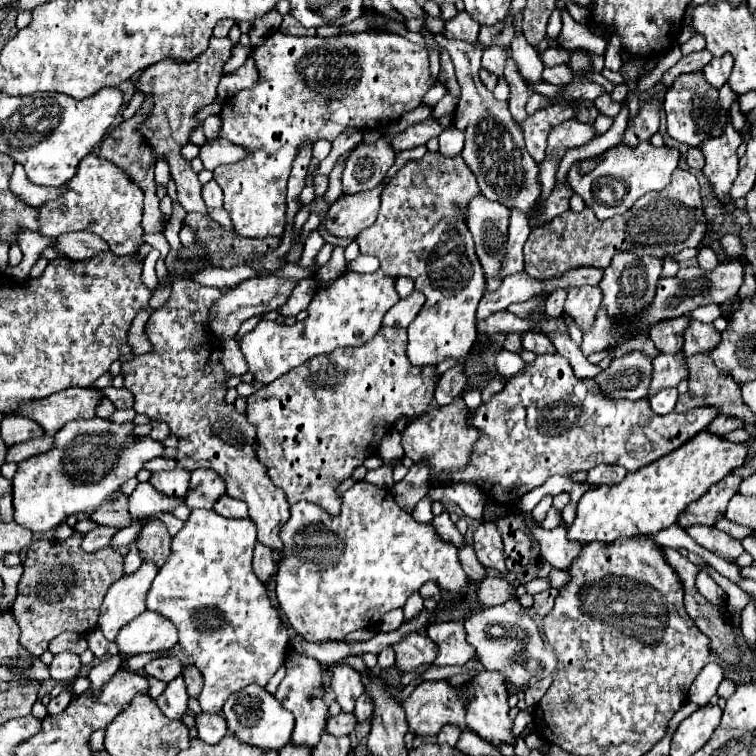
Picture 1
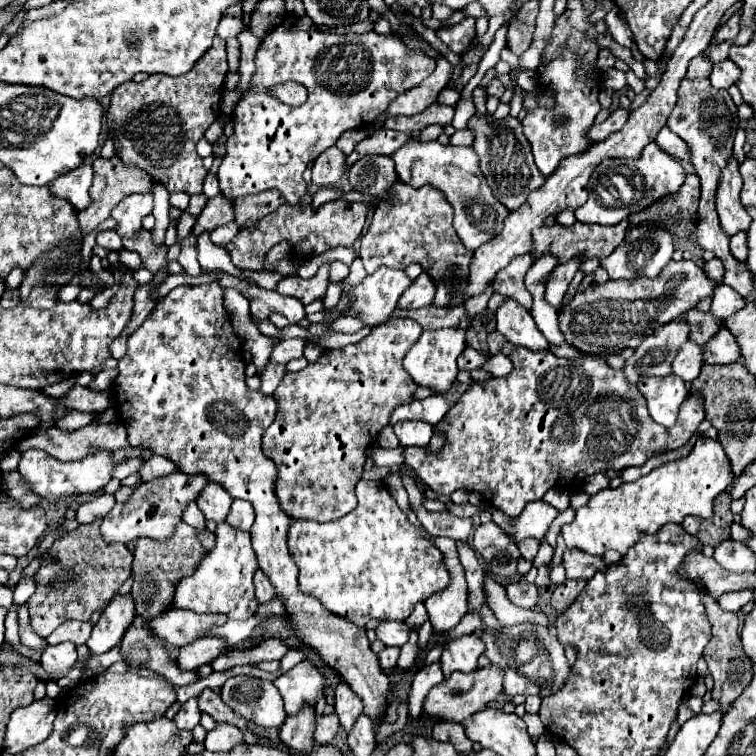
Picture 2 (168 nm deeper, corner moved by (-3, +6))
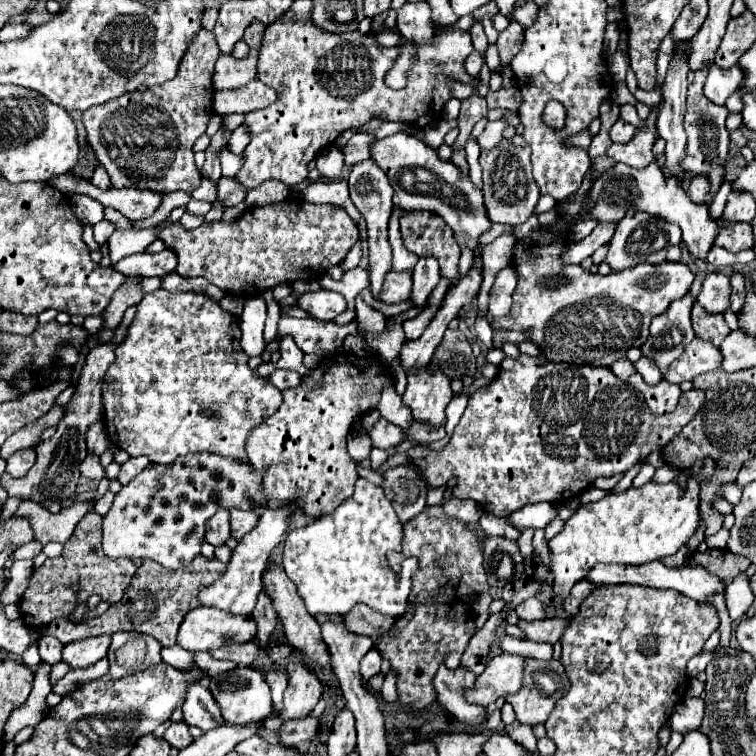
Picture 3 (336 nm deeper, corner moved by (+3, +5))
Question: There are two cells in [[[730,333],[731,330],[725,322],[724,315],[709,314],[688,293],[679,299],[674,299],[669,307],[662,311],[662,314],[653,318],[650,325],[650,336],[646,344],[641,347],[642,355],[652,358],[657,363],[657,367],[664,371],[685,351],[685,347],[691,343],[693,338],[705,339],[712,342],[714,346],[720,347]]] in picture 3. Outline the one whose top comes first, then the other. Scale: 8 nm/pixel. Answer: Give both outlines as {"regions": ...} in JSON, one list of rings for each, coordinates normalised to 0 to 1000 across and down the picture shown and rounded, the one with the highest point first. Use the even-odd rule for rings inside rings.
{"regions":[[[[905,389],[861,426],[860,444],[848,459],[849,470],[862,474],[876,491],[882,489],[921,446],[914,425],[917,405],[914,389]]],[[[921,398],[915,407],[914,425],[921,446],[937,450],[944,458],[952,459],[963,442],[967,440],[958,417],[938,415]]]]}

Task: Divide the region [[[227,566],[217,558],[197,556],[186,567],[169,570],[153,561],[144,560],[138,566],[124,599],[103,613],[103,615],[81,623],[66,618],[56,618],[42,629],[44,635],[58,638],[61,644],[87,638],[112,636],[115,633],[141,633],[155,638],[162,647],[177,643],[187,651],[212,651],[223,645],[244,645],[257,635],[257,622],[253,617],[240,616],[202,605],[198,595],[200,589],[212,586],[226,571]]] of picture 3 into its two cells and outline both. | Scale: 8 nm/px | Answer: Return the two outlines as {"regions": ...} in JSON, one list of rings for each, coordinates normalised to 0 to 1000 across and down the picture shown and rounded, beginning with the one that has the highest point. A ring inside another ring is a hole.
{"regions":[[[[261,735],[246,750],[224,754],[202,742],[190,741],[183,749],[164,792],[136,811],[136,813],[107,824],[87,817],[74,817],[56,832],[58,840],[77,844],[81,852],[112,847],[115,844],[148,841],[152,837],[187,837],[205,844],[214,856],[231,853],[237,829],[247,811],[265,804],[265,779],[280,775],[299,755],[300,749],[287,738]]],[[[266,800],[246,812],[237,829],[233,851],[247,861],[280,861],[292,858],[295,853],[329,851],[340,840],[340,832],[340,823],[335,816],[311,813],[282,802]]]]}

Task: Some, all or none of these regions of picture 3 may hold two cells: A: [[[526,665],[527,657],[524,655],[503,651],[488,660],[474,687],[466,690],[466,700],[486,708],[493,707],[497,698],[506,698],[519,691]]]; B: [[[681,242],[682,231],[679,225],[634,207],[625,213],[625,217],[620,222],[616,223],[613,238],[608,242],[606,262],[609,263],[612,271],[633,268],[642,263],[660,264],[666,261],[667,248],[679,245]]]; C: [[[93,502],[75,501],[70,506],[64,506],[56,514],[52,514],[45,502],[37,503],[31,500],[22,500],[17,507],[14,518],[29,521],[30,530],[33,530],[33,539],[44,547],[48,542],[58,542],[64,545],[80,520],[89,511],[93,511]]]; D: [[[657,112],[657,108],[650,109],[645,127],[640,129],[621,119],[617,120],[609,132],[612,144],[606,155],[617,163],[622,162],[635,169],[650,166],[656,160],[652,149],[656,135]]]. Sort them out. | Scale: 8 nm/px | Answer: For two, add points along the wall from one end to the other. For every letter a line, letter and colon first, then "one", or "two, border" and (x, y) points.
A: one
B: one
C: one
D: two, border (638, 129), (631, 140), (625, 143), (612, 143)

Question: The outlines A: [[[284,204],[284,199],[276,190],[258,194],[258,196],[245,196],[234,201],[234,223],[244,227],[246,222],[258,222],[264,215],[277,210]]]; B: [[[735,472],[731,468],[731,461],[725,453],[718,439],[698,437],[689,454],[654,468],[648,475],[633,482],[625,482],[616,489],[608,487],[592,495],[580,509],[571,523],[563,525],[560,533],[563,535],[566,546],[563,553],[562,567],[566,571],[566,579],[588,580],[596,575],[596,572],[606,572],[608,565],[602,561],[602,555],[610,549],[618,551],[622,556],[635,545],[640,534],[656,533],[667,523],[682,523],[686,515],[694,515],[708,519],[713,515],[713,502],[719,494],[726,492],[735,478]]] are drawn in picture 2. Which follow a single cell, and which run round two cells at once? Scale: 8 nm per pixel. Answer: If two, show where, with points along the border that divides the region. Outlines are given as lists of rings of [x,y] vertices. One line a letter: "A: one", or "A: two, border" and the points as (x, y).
A: one
B: two, border (568, 548), (576, 547), (590, 554), (601, 556)

